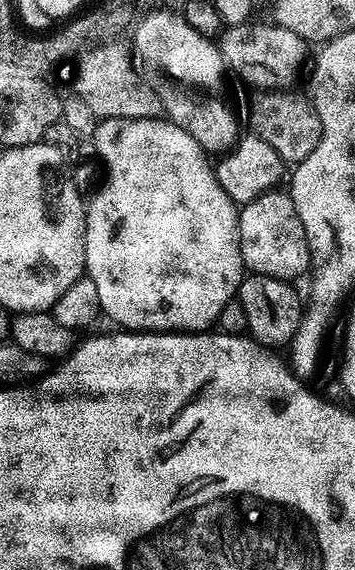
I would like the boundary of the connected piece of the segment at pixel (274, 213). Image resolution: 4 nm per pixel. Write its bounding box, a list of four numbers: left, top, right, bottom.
[239,188,311,282]

